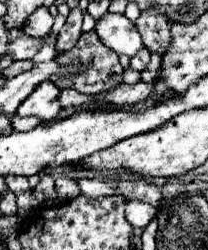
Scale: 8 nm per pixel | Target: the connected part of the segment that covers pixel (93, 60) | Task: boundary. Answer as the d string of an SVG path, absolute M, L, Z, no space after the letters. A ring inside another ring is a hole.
M88 31L82 33L80 41L70 49L70 51L62 51L56 55L54 59L56 63L60 63L62 67L74 69L70 75L52 75L50 79L54 81L54 85L58 87L72 87L76 91L88 93L88 95L98 95L98 93L108 93L114 87L118 87L122 83L122 65L118 63L118 55L114 55L114 51L110 51L96 35L96 31Z

